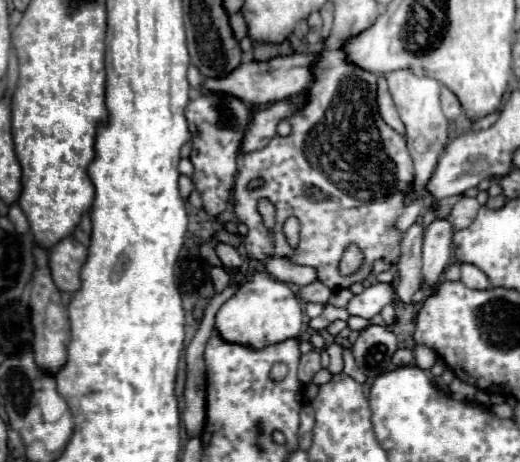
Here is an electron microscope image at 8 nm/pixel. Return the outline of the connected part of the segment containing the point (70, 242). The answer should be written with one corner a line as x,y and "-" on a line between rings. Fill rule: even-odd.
73,236
61,240
49,250
49,270
61,292
77,292
81,288
81,266
87,260
87,248

